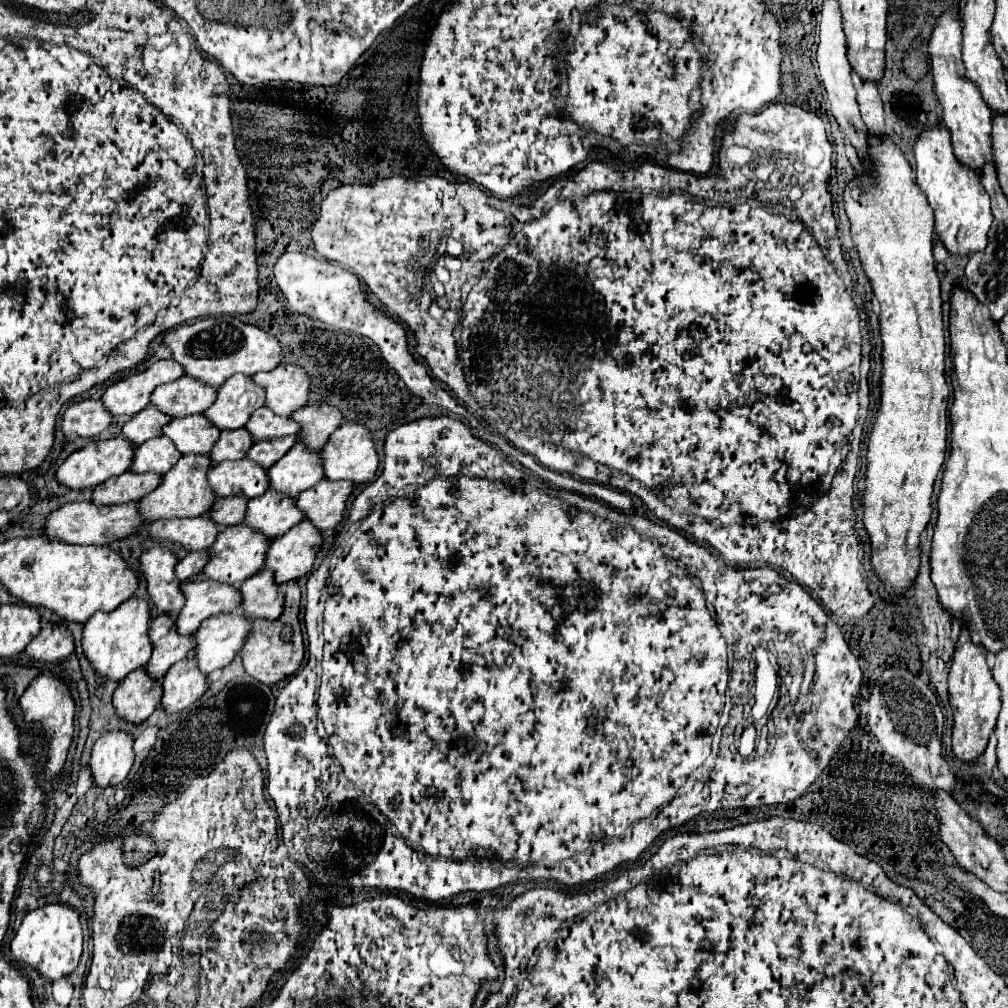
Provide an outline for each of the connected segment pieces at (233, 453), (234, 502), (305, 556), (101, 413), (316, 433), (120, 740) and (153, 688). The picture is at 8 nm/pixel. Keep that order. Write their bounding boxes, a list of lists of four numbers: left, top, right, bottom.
[[210,428,254,462],[208,496,248,526],[266,520,322,584],[62,400,114,436],[292,404,342,450],[90,730,134,788],[114,668,162,724]]

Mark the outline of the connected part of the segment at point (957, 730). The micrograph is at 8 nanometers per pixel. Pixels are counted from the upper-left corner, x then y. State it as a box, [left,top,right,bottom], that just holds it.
[948,636,1000,762]

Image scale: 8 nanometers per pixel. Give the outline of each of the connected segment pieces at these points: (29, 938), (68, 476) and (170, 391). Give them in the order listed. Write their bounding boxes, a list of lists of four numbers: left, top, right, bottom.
[[12,902,82,980],[56,436,134,490],[152,376,218,418]]

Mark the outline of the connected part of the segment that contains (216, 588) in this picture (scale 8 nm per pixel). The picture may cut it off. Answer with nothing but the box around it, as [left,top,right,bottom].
[178,574,242,634]

